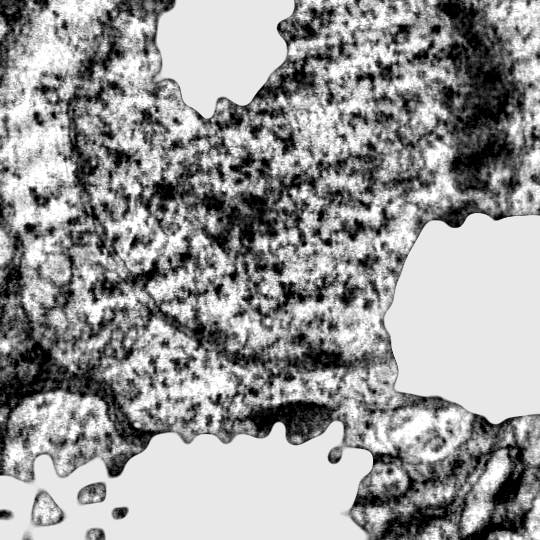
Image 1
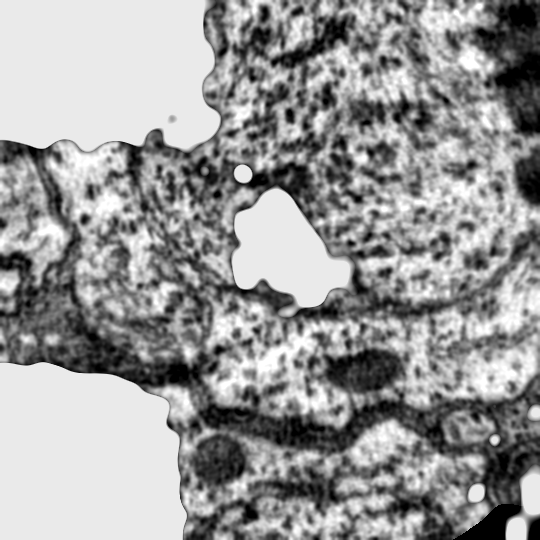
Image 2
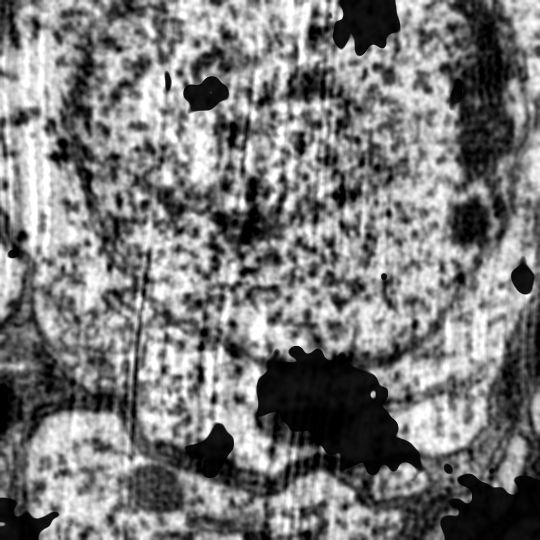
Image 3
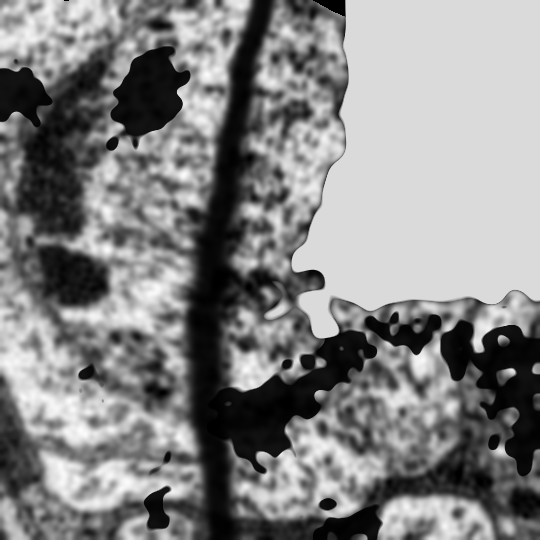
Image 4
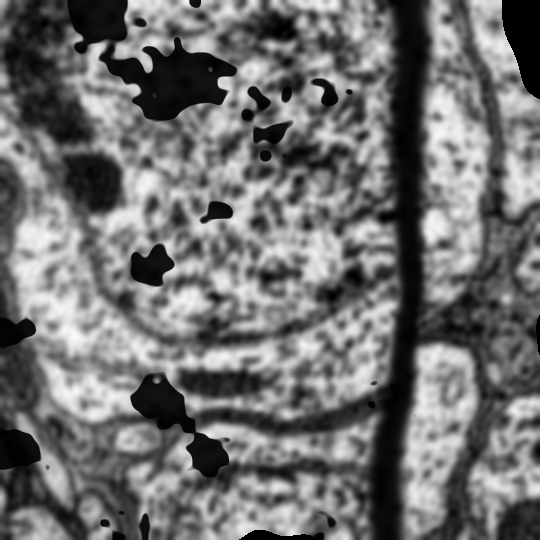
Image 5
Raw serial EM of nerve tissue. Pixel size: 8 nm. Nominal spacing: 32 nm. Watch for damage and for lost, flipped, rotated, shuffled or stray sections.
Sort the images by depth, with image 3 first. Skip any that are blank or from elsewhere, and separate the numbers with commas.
3, 2, 1, 4, 5

